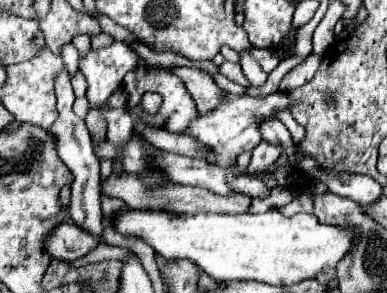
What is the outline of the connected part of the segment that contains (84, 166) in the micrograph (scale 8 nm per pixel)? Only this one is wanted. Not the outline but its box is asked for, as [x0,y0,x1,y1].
[49,70,101,236]

